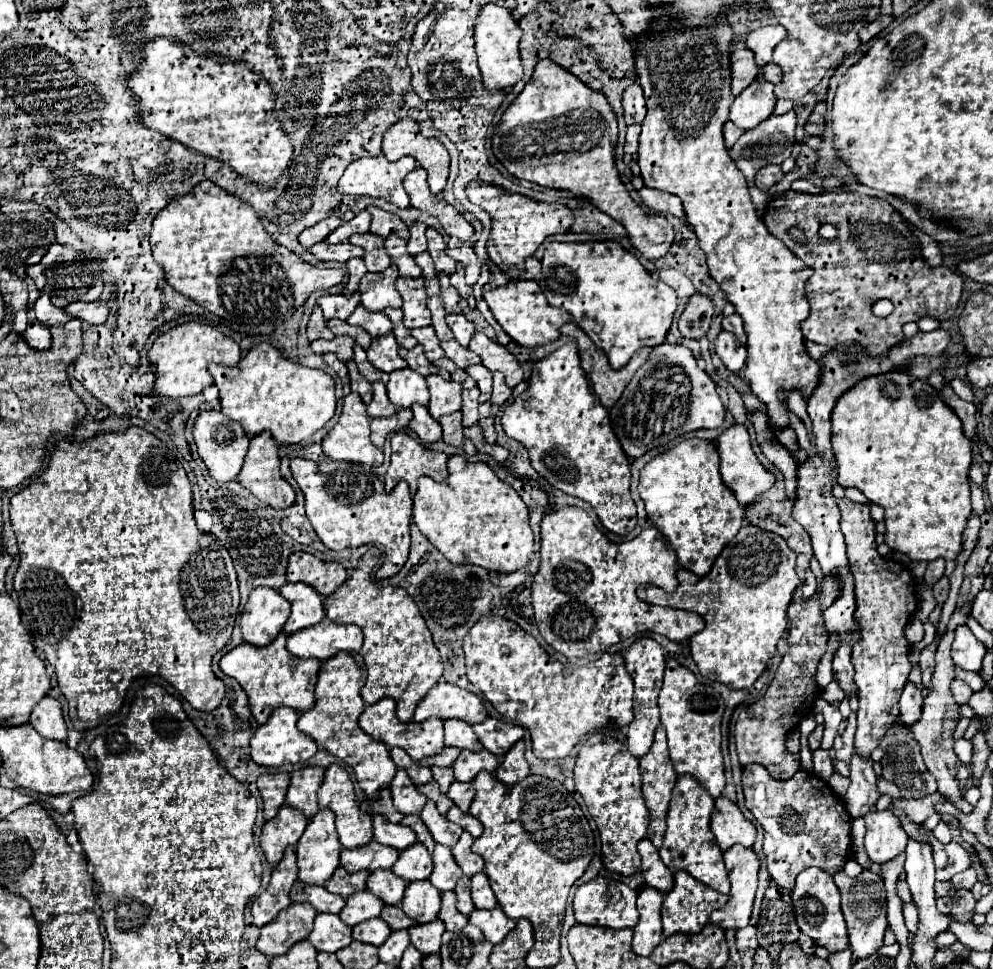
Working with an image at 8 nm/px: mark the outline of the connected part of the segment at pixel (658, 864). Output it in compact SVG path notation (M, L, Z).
M643 839L643 841L639 841L637 849L643 859L641 873L643 873L645 883L659 889L661 893L669 893L673 889L673 873L663 865L663 861L657 853L657 847L649 839Z

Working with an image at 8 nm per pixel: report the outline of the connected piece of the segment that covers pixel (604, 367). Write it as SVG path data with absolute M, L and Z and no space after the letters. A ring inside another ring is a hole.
M573 321L565 323L561 327L561 333L577 341L579 357L581 357L581 367L587 373L599 403L603 407L607 407L607 409L611 405L615 405L615 401L621 397L623 389L627 387L627 383L631 381L635 371L647 361L647 355L651 351L651 349L637 349L637 353L631 357L631 361L623 369L615 371L615 369L611 369L603 349L595 347L591 343L591 339Z

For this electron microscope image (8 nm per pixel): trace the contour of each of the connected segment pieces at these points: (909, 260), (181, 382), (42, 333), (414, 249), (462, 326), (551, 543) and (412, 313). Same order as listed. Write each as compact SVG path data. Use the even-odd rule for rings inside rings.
M785 191L783 195L767 203L763 221L777 239L781 239L797 257L801 257L807 265L813 267L813 277L805 283L807 299L811 303L811 315L801 325L805 339L813 343L829 345L829 347L859 343L867 355L877 357L903 341L905 323L919 321L921 317L947 321L955 315L961 303L961 293L963 293L961 275L949 267L931 267L923 259L921 241L915 237L909 223L883 199L861 197L857 193L847 193L847 191L827 191L821 195L801 195L801 193ZM825 223L837 227L835 239L819 237L819 227ZM791 227L803 229L809 243L799 245L797 241L793 241L789 235ZM879 299L889 299L895 305L895 311L885 319L875 317L871 311L873 303Z
M197 321L175 325L157 337L157 341L149 351L149 361L155 365L155 377L157 377L155 395L165 395L165 397L197 395L205 387L213 385L213 377L207 371L207 365L211 361L235 365L239 359L241 359L239 345L231 337L213 329L211 325L203 325Z
M33 319L27 323L27 329L23 331L23 339L29 343L30 347L38 351L49 349L52 343L49 328Z
M415 223L415 225L409 227L411 237L409 237L409 243L407 243L407 251L409 251L411 255L417 255L417 253L421 253L421 251L427 251L425 229L427 229L425 223Z
M447 315L447 325L451 327L451 331L453 331L455 339L457 339L463 347L467 347L467 345L469 345L471 335L475 333L473 323L471 323L471 321L467 321L467 319L465 319L465 315Z
M579 507L559 509L549 513L547 519L541 521L541 565L533 579L531 593L533 593L533 609L539 633L543 639L565 657L587 657L595 653L605 653L609 645L615 645L623 639L629 639L637 633L659 633L671 641L687 641L697 635L705 621L701 615L691 611L677 611L671 607L655 607L637 599L635 591L641 584L655 585L665 592L676 590L679 581L675 577L677 571L677 557L671 549L669 541L663 533L655 527L643 529L639 537L633 541L613 543L609 541L591 521L591 517Z
M399 277L397 291L403 297L403 325L407 329L413 327L427 327L431 325L431 313L427 309L427 295L425 295L425 281L423 277Z

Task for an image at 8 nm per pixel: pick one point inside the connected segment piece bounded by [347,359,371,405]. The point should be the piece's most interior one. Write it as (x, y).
(358, 383)

